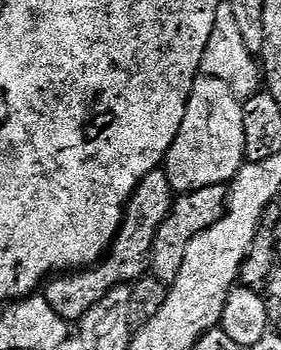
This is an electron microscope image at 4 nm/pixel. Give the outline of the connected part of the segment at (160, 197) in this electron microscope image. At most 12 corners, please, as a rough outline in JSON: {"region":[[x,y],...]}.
{"region":[[165,168],[144,175],[102,260],[45,282],[78,323],[110,289],[147,276],[175,196]]}

